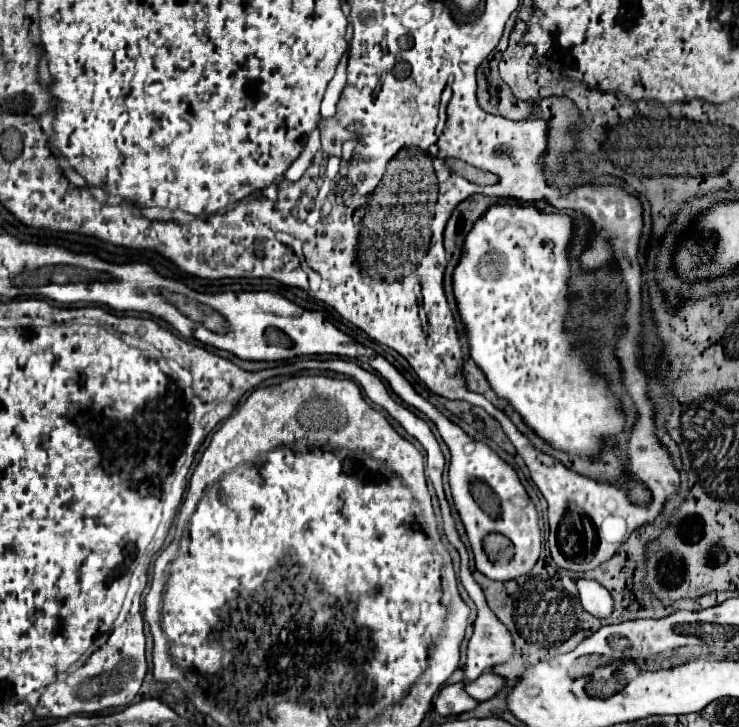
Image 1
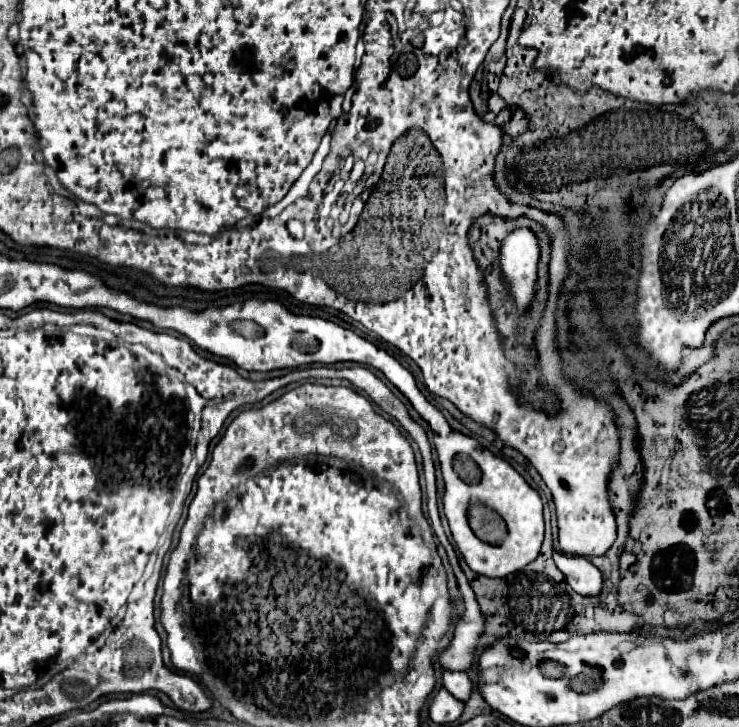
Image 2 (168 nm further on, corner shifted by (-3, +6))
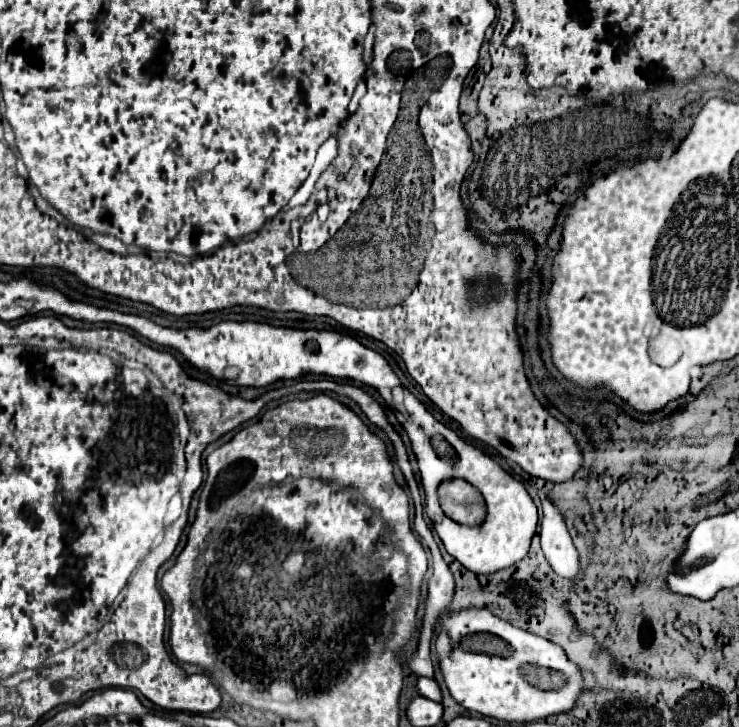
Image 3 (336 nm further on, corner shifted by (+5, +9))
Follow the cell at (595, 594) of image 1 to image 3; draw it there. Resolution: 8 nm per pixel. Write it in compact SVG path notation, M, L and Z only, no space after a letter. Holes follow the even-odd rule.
M536 490L536 492L542 502L540 538L542 538L544 556L556 574L560 574L564 578L574 578L580 572L578 552L572 544L564 518L562 518L560 510L552 504L552 500L546 496L544 490Z

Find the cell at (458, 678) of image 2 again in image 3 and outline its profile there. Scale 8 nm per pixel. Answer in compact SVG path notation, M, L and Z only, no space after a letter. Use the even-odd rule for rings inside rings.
M418 678L416 690L418 690L418 696L422 696L422 698L434 700L434 702L440 702L442 700L440 688L438 688L438 684L436 684L434 678Z

